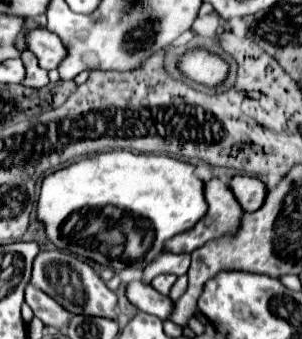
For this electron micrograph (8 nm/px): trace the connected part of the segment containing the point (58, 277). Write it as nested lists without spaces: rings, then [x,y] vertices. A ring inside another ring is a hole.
[[[41,251],[33,261],[31,283],[73,315],[117,319],[117,295],[107,289],[107,285],[99,279],[99,275],[91,269],[87,261],[79,261],[71,253]]]

